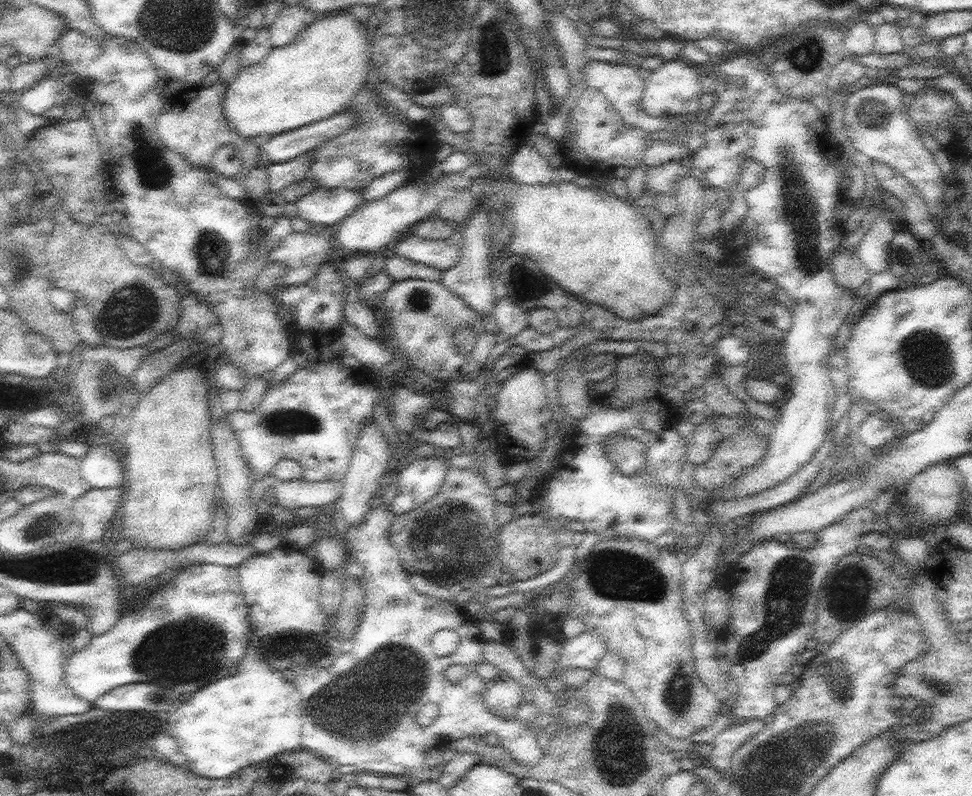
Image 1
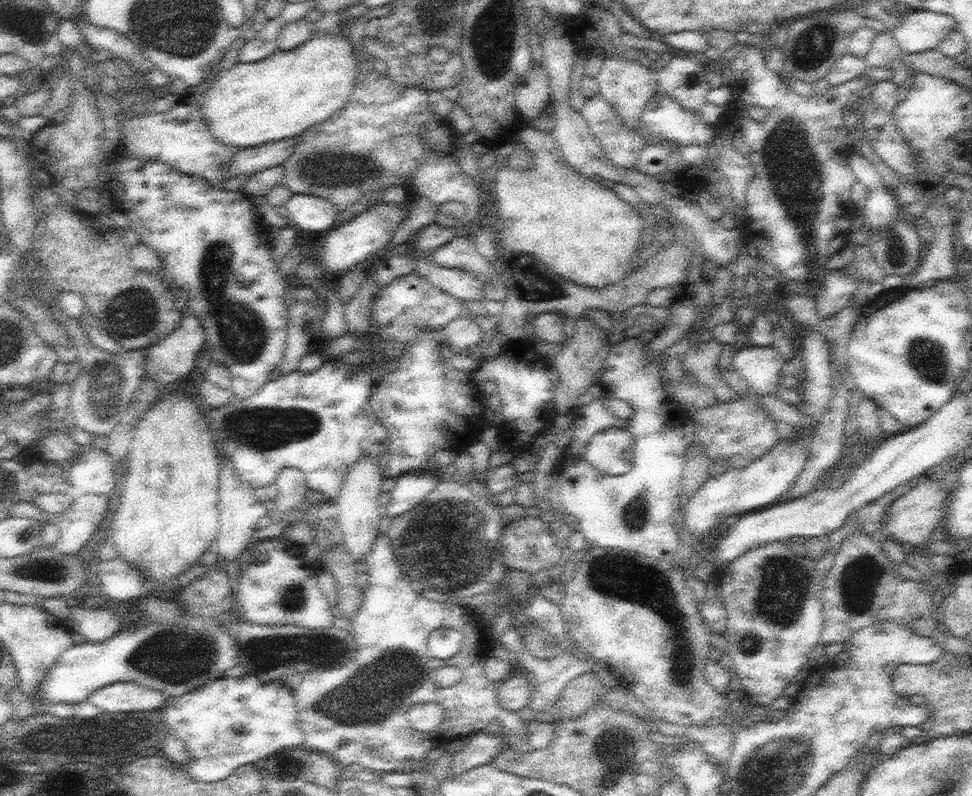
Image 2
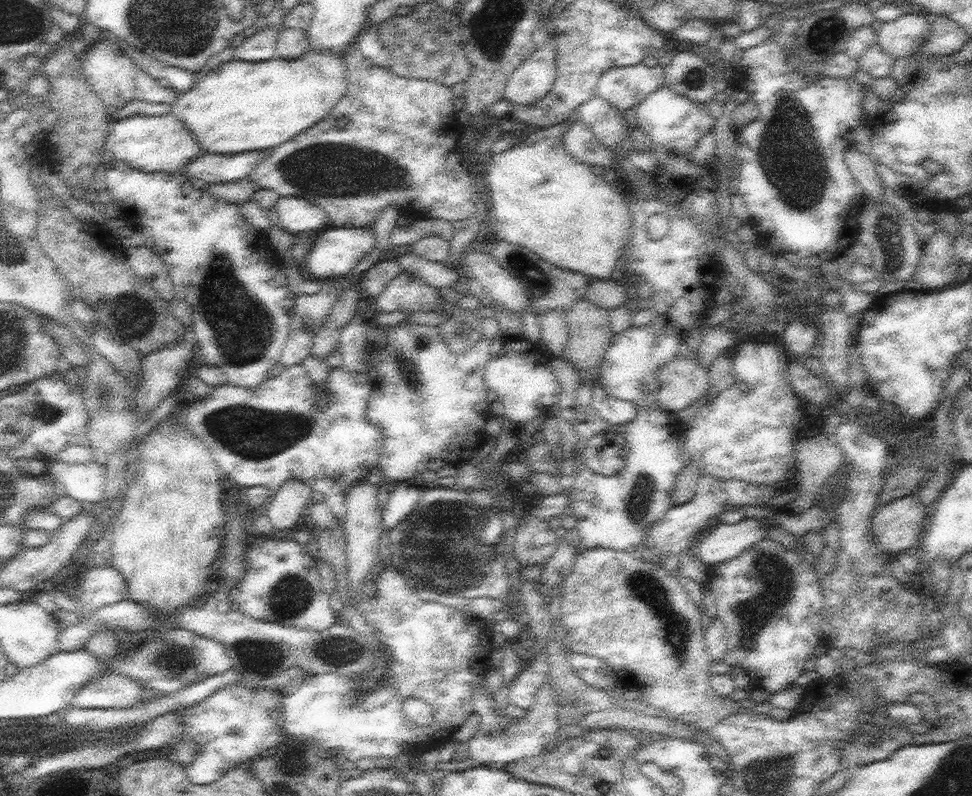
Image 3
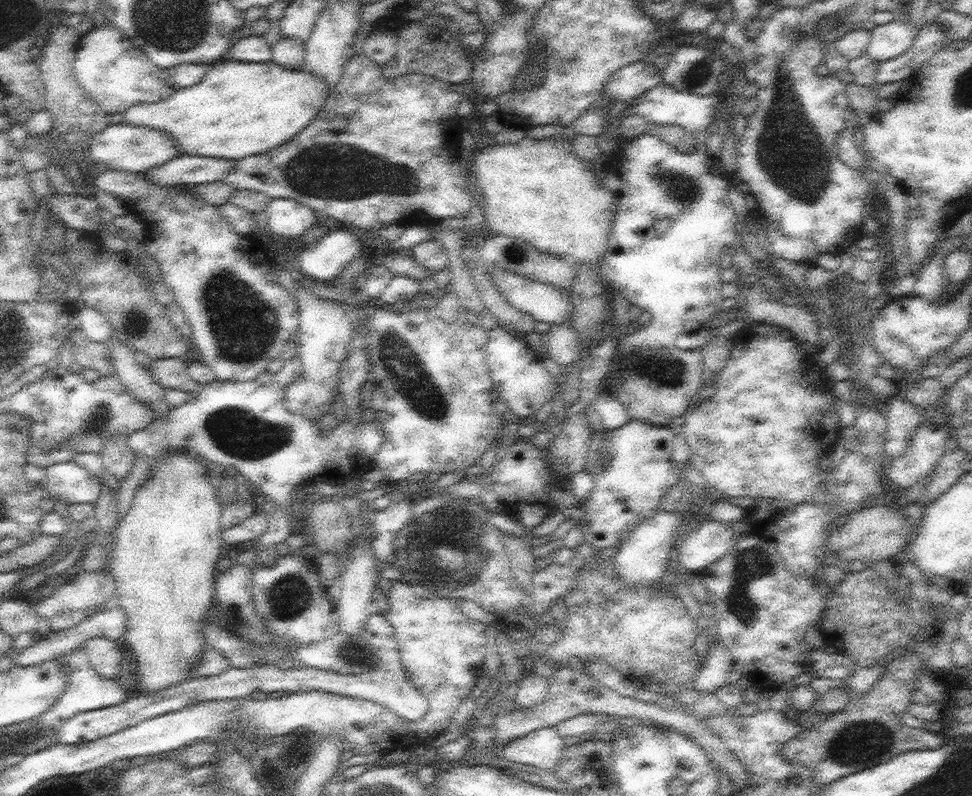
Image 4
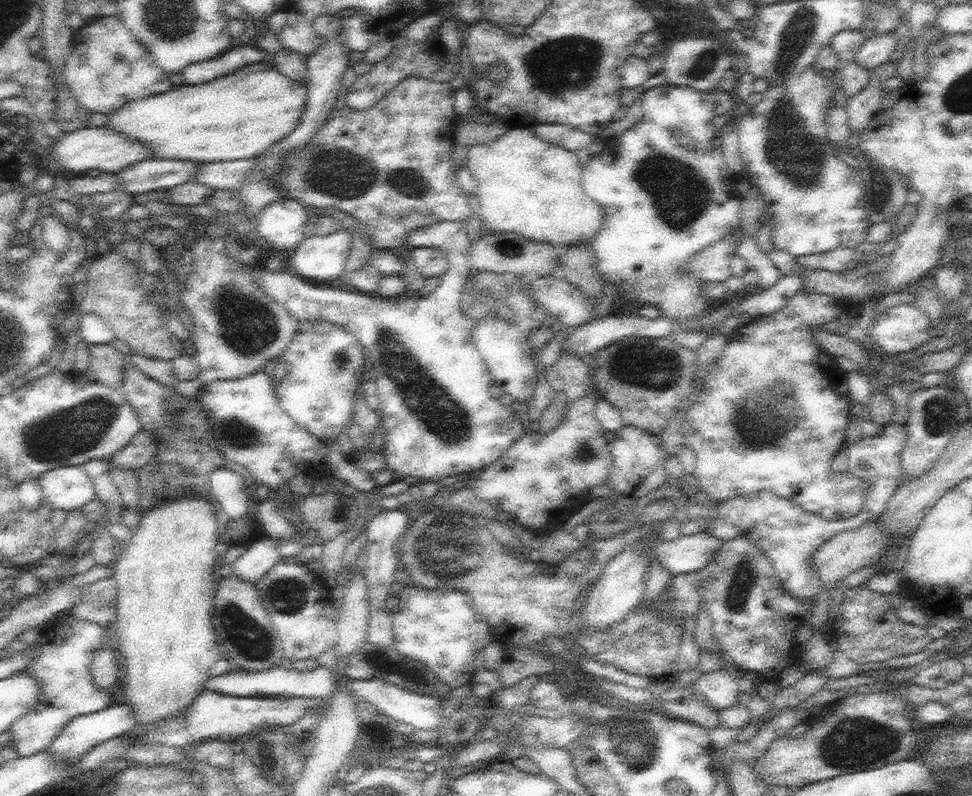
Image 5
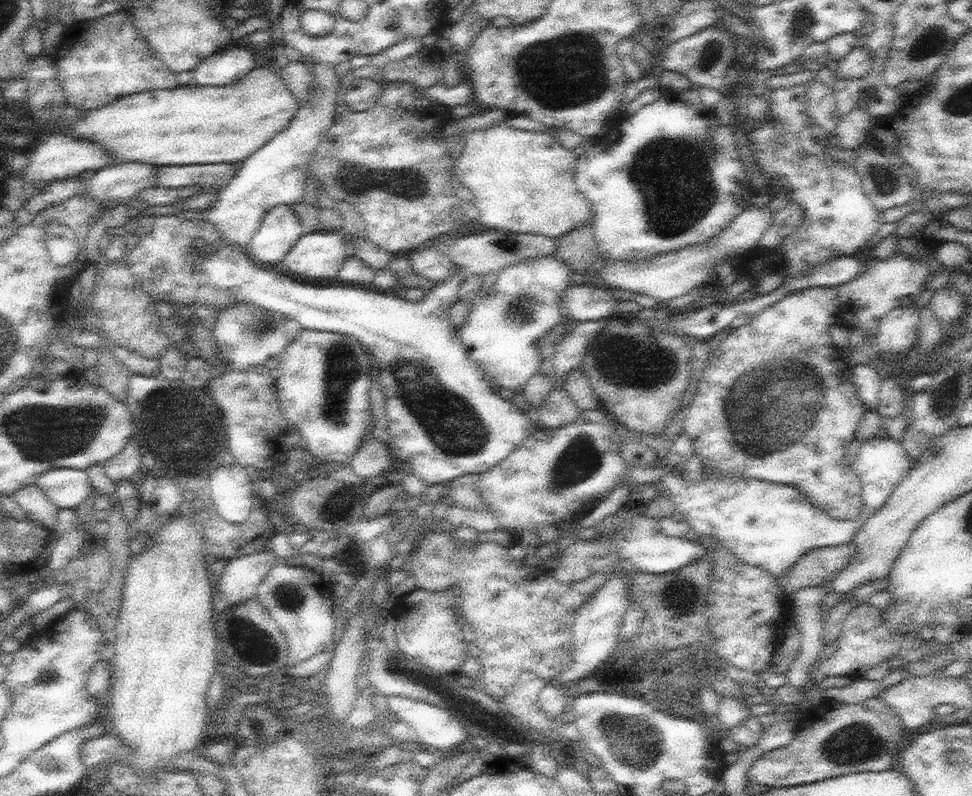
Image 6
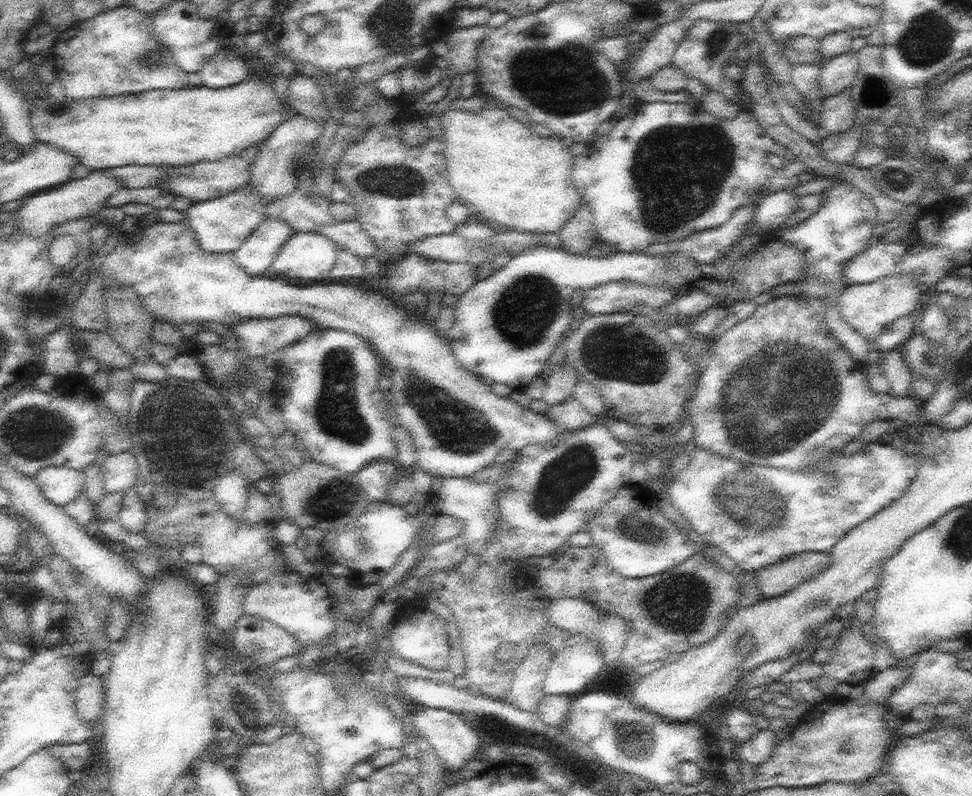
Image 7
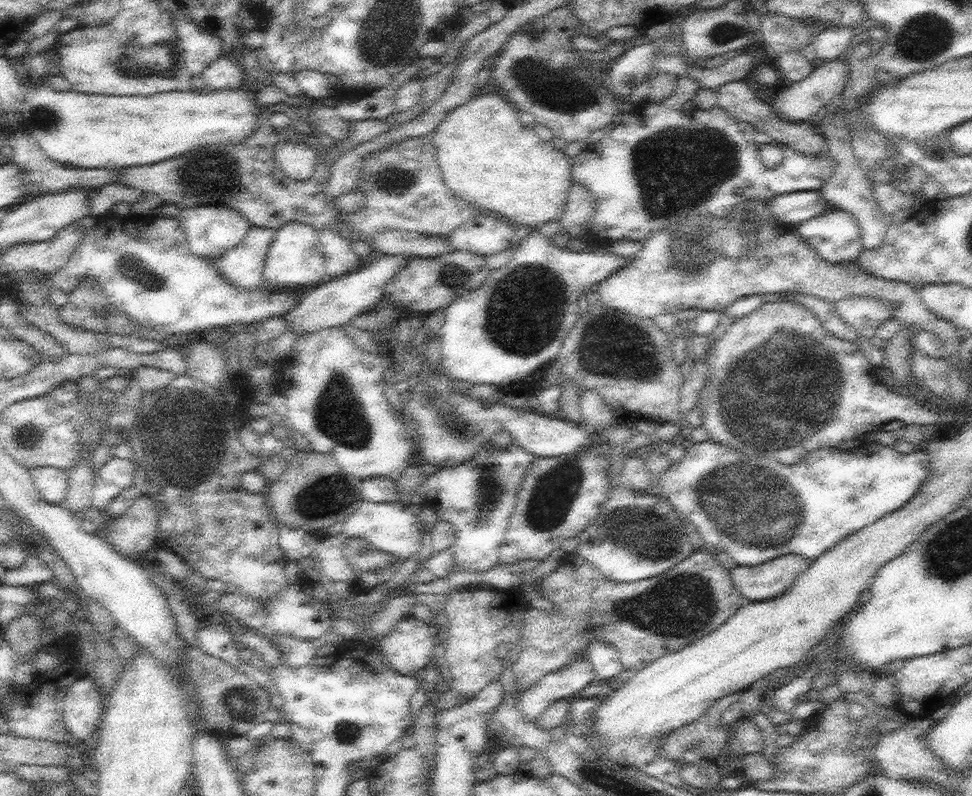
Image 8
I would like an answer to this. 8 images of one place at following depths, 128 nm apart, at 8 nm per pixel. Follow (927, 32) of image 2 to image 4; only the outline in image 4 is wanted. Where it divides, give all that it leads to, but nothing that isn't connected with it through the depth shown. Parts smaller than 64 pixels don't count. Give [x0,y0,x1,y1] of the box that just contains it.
[865,18,918,63]

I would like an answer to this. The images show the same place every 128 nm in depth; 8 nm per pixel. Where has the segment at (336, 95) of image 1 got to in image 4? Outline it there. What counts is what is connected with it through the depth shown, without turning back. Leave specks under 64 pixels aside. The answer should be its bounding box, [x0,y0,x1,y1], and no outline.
[123,59,330,161]

